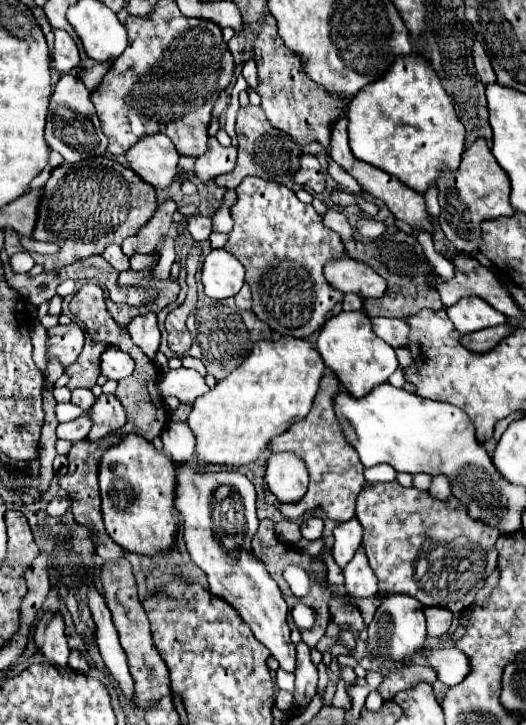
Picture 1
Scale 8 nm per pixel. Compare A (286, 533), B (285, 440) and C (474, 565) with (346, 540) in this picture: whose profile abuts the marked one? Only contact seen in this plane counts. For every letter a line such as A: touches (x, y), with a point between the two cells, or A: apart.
A: apart
B: touches (346, 519)
C: touches (362, 529)

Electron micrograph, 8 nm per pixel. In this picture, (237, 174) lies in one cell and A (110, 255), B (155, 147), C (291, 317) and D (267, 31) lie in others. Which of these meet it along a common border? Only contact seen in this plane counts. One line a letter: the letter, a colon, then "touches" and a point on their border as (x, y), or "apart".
A: apart
B: apart
C: touches (268, 180)
D: touches (288, 133)

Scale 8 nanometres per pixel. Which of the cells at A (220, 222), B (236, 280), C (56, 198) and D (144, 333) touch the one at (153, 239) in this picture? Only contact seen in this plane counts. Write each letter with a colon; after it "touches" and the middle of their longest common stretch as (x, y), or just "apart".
A: apart
B: apart
C: touches (141, 226)
D: apart

